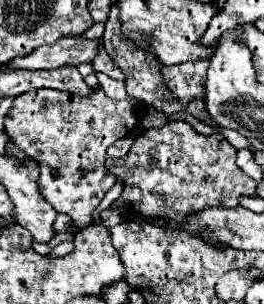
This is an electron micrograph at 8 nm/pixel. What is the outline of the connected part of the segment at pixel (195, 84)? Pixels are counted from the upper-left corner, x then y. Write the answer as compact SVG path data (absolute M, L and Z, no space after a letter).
M198 60L198 64L164 66L162 74L178 100L194 100L194 96L202 96L202 88L206 84L206 70L208 60Z

